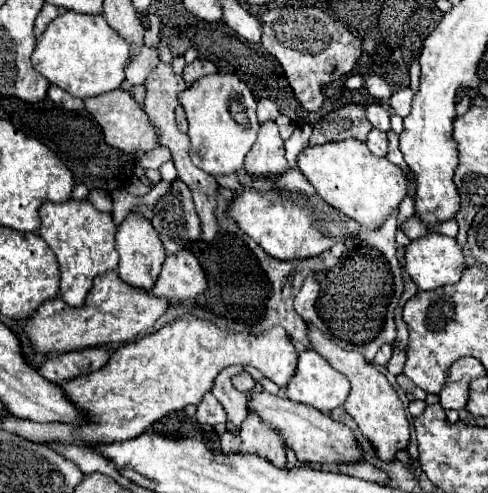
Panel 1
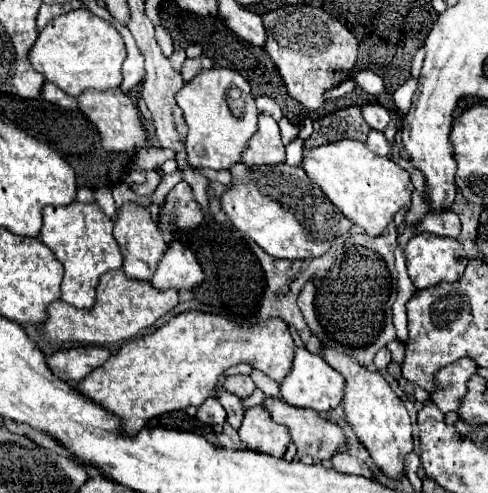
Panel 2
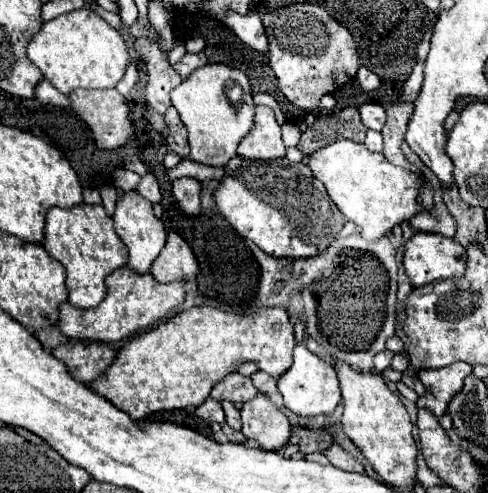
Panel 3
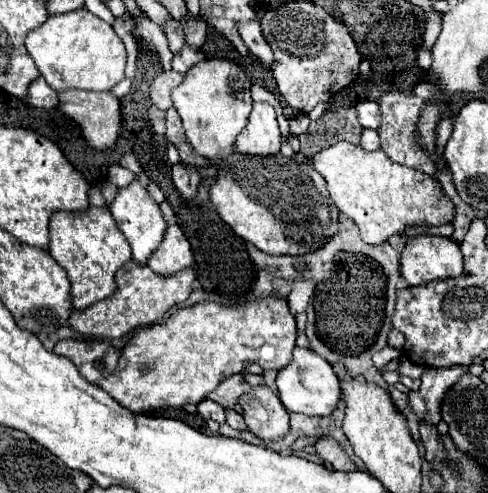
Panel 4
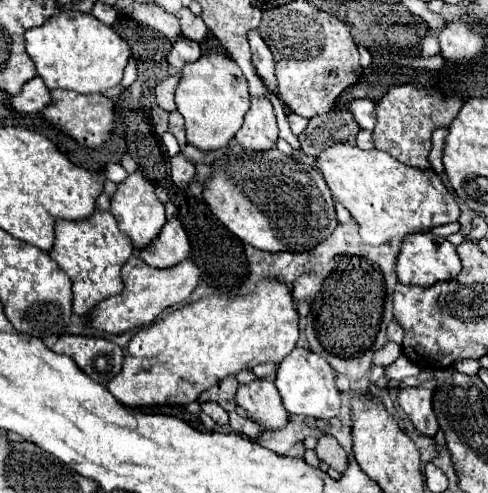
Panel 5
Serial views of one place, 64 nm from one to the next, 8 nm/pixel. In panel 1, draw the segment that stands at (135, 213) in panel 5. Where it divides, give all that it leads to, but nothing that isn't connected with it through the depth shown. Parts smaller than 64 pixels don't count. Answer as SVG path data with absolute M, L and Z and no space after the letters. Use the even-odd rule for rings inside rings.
M130 214L120 226L118 226L118 234L116 234L116 250L120 254L120 262L118 262L118 276L126 282L132 284L138 290L150 292L158 280L160 268L164 264L166 252L160 244L160 238L156 234L156 230L152 228L152 224L142 218L140 214Z

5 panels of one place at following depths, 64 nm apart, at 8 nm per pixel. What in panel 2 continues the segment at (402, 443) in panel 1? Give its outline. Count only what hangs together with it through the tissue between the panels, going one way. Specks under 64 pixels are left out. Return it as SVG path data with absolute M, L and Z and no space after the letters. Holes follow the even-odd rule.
M322 342L322 358L346 378L346 396L344 396L344 412L348 424L352 424L358 440L370 450L372 460L388 474L402 476L402 460L408 452L412 452L412 424L402 400L394 394L388 380L378 370L368 370L358 364L356 358L338 352L336 348Z

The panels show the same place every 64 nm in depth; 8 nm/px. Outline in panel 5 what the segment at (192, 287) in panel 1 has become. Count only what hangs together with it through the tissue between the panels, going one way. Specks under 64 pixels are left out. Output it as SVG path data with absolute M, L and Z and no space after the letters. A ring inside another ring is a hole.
M176 218L168 220L160 230L160 236L152 242L148 252L142 252L140 258L152 268L172 268L190 256L190 244L184 228Z

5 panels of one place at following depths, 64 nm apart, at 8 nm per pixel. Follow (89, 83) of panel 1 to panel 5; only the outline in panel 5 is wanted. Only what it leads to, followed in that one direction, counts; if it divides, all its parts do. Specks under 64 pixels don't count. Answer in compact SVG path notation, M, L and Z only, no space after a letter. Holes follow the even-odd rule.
M60 10L42 26L30 28L26 32L26 50L50 90L68 88L80 94L96 94L120 84L130 58L130 46L110 26L78 10Z

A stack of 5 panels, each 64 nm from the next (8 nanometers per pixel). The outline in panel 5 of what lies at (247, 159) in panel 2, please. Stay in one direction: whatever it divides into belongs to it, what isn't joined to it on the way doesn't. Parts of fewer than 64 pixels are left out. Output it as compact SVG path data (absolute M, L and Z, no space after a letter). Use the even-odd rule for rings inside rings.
M252 98L252 106L240 132L236 132L236 140L244 150L274 150L278 140L278 126L274 108L268 98Z

